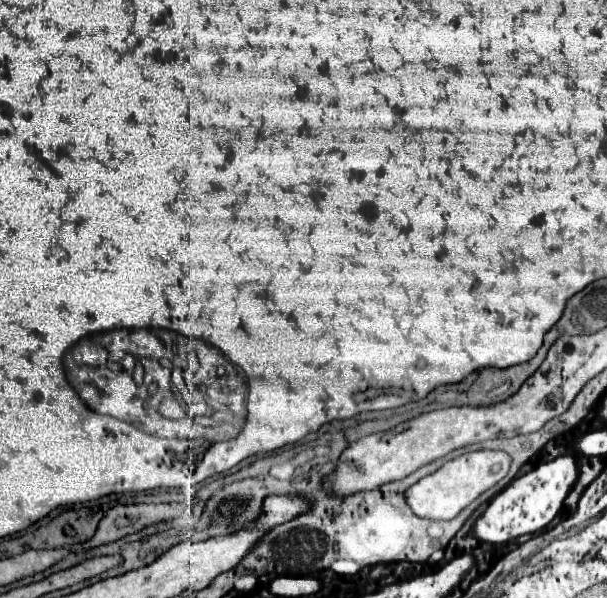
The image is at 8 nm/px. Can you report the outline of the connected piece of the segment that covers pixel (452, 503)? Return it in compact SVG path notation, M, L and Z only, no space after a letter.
M473 451L453 461L445 463L439 471L423 477L415 485L405 491L405 501L411 511L429 521L447 521L453 519L461 509L465 509L471 501L475 501L483 491L491 489L497 481L501 481L509 471L509 455L503 451Z

